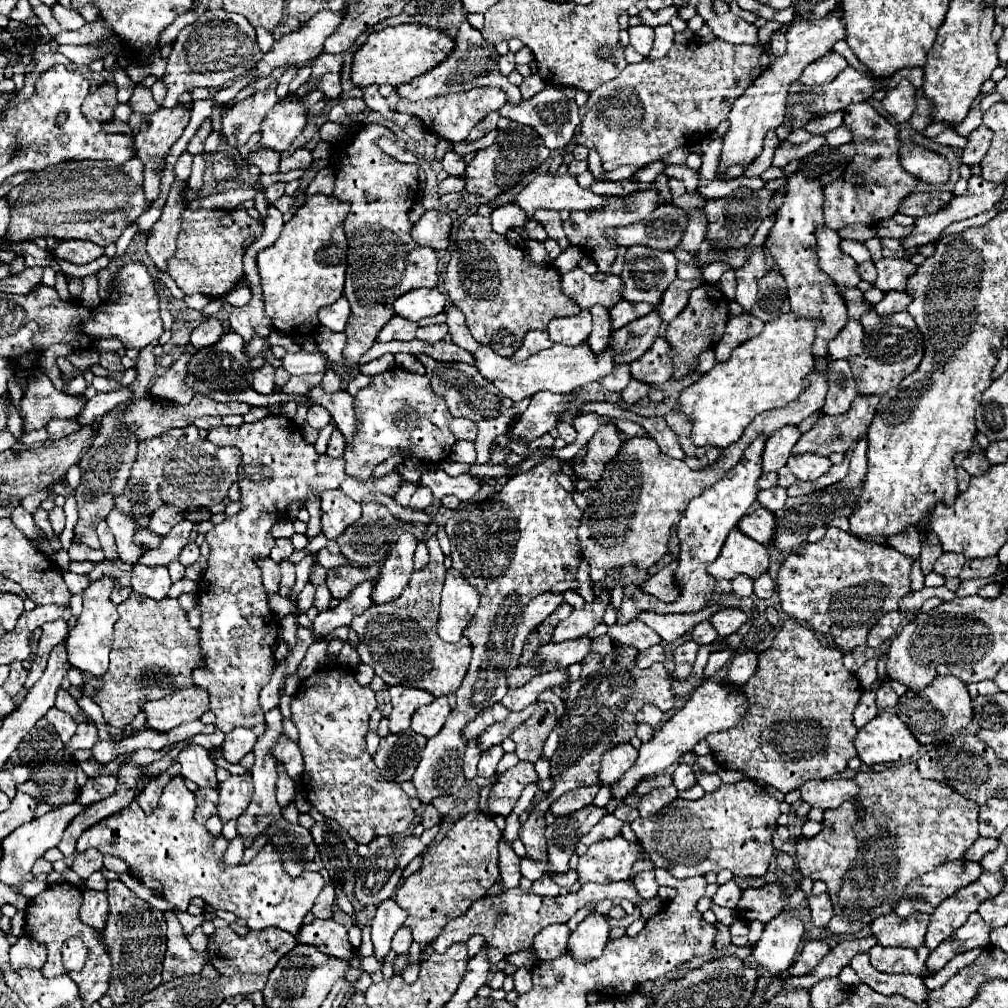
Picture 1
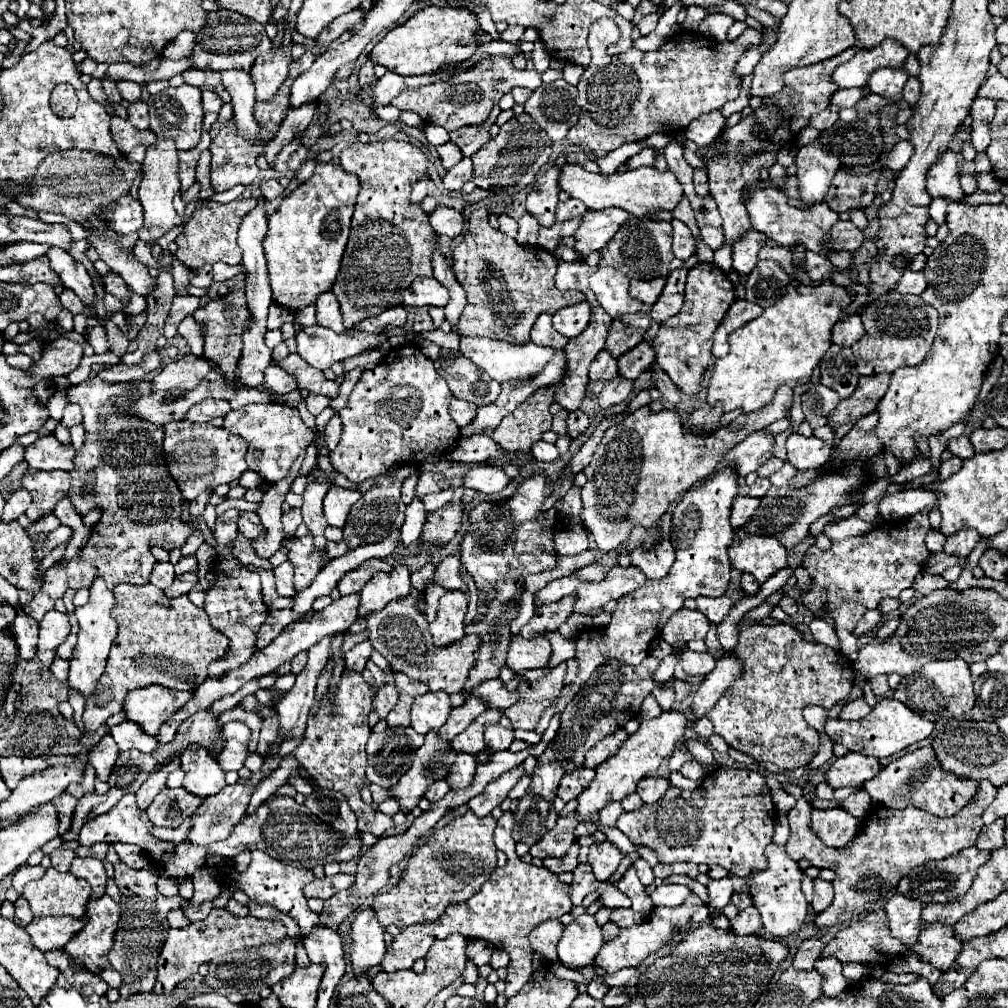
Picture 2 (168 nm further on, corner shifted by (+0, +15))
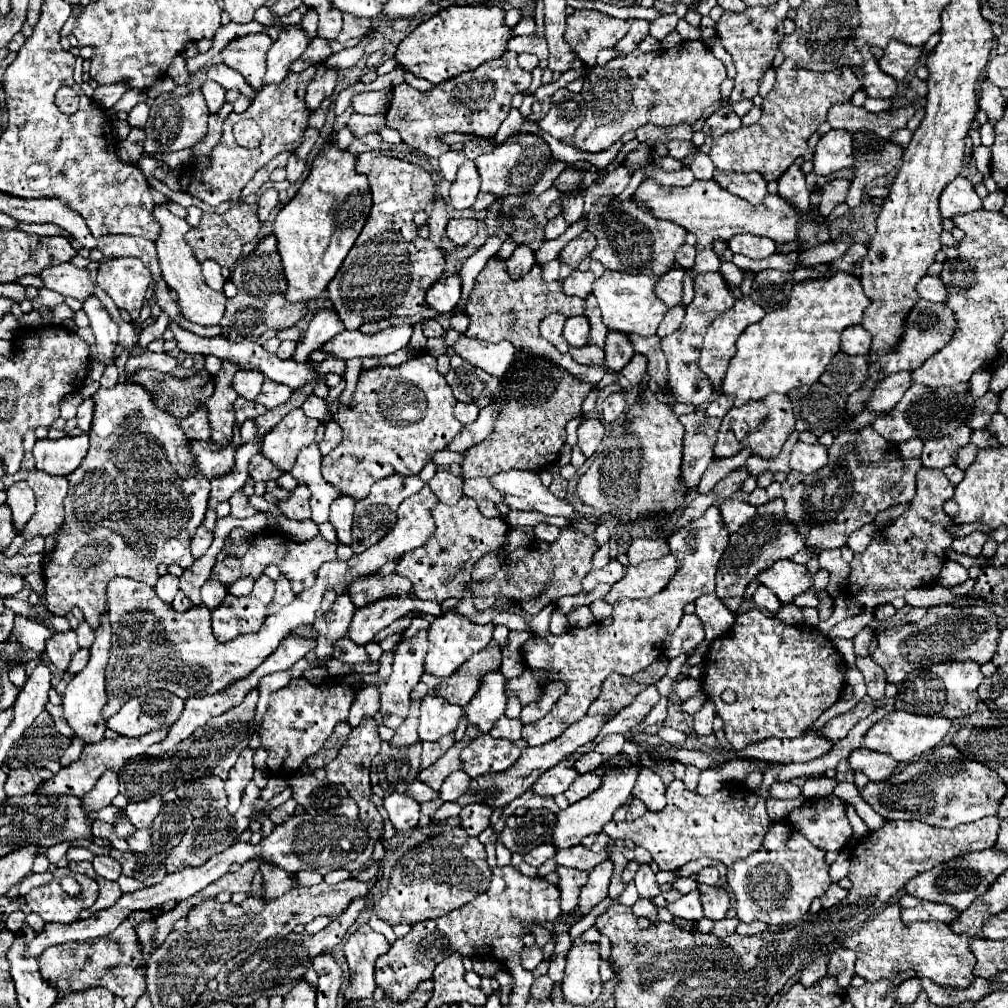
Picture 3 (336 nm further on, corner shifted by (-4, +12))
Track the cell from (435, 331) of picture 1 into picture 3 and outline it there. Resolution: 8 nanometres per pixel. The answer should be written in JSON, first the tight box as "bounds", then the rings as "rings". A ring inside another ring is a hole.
{"bounds":[422,319,444,337],"rings":[[[428,319],[428,321],[424,321],[424,325],[422,325],[422,333],[424,333],[426,337],[440,337],[440,335],[444,333],[444,329],[442,329],[442,325],[440,325],[436,319]]]}

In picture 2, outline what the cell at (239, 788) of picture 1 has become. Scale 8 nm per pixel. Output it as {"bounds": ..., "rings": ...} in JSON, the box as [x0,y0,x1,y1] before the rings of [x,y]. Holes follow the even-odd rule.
{"bounds":[186,774,262,846],"rings":[[[252,774],[250,780],[240,780],[238,784],[234,786],[226,786],[218,796],[210,796],[202,802],[202,810],[194,812],[192,816],[192,826],[190,826],[190,832],[186,836],[186,840],[190,844],[196,844],[196,846],[208,846],[212,842],[218,842],[218,840],[226,840],[230,834],[232,834],[232,828],[242,820],[242,814],[246,812],[246,806],[250,802],[250,796],[256,788],[256,784],[262,780],[262,774]]]}

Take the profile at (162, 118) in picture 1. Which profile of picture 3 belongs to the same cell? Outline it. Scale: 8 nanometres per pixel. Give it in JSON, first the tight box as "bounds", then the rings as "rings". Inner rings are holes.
{"bounds":[152,201,226,325],"rings":[[[168,201],[154,205],[152,209],[154,219],[160,225],[160,235],[154,241],[156,243],[156,251],[158,251],[158,263],[160,263],[160,275],[162,279],[178,291],[178,303],[182,309],[182,315],[192,321],[192,323],[200,323],[200,325],[218,325],[222,315],[224,315],[224,303],[226,303],[226,295],[222,291],[212,291],[208,289],[208,285],[204,283],[204,277],[200,273],[200,263],[194,259],[190,245],[184,241],[186,231],[190,229],[190,225],[186,223],[186,219],[180,219],[176,215],[170,213],[168,209]]]}

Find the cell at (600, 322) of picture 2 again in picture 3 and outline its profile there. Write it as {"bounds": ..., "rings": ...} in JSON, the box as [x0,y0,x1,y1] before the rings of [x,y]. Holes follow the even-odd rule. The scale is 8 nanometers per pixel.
{"bounds":[584,295,608,347],"rings":[[[588,295],[586,297],[586,313],[584,315],[590,321],[590,343],[588,345],[604,347],[606,335],[608,335],[608,327],[602,323],[602,315],[598,311],[598,303],[596,303],[594,295]]]}

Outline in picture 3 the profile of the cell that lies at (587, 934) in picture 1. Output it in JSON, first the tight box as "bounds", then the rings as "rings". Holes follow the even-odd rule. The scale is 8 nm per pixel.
{"bounds":[562,937,602,1007],"rings":[[[576,937],[566,955],[566,975],[562,981],[562,993],[568,1003],[590,1007],[596,1001],[602,989],[598,965],[600,945]]]}

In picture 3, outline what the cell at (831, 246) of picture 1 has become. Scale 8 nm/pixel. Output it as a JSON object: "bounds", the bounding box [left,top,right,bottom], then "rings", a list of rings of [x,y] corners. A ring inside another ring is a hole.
{"bounds":[714,171,768,205],"rings":[[[714,171],[714,181],[724,187],[726,191],[746,199],[750,205],[762,203],[762,199],[768,195],[766,181],[758,173],[724,173]]]}

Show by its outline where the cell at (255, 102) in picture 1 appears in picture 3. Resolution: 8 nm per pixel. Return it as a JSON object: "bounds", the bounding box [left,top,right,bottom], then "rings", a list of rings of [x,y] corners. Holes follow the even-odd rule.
{"bounds":[264,25,308,85],"rings":[[[294,25],[288,31],[280,31],[278,39],[268,51],[268,69],[264,75],[264,85],[278,85],[290,75],[290,65],[304,53],[308,39],[304,31]]]}

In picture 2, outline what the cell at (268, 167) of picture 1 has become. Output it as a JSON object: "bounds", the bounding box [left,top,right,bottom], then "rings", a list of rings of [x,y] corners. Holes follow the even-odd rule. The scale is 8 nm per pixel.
{"bounds":[220,70,258,140],"rings":[[[224,70],[220,74],[222,86],[232,96],[234,106],[234,122],[238,126],[238,134],[248,140],[258,140],[258,124],[254,120],[254,84],[248,72],[242,70]]]}

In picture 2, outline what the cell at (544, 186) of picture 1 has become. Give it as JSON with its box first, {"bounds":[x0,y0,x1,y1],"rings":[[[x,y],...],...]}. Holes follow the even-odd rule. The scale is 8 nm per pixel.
{"bounds":[560,164,684,216],"rings":[[[566,164],[560,174],[560,190],[568,192],[572,198],[582,200],[590,210],[604,210],[604,208],[622,208],[634,216],[648,216],[656,214],[662,210],[672,212],[680,198],[684,196],[684,190],[676,176],[666,170],[660,172],[654,166],[642,166],[630,172],[622,174],[612,174],[612,176],[602,176],[602,174],[592,174],[586,172],[582,166],[572,166]]]}

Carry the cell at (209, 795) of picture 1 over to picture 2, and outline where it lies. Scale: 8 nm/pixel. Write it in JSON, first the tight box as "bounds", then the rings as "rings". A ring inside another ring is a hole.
{"bounds":[146,788,202,828],"rings":[[[164,788],[150,808],[146,810],[150,822],[154,826],[166,826],[166,828],[178,828],[184,818],[192,816],[196,808],[202,804],[202,798],[190,796],[184,788]]]}

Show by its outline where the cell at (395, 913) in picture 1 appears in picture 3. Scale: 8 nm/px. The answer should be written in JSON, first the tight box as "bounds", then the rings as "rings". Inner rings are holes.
{"bounds":[344,923,390,1001],"rings":[[[368,923],[360,925],[346,941],[344,953],[350,967],[350,987],[344,991],[346,1001],[372,997],[374,983],[374,963],[380,955],[388,951],[390,943],[384,935],[376,933]]]}

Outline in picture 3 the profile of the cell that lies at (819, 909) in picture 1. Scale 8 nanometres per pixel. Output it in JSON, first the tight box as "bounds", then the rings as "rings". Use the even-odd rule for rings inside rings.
{"bounds":[820,883,848,909],"rings":[[[832,883],[832,885],[830,885],[830,889],[820,897],[820,901],[822,901],[822,909],[828,909],[828,907],[832,907],[832,905],[840,903],[846,895],[848,895],[848,891],[846,891],[846,889],[842,889],[840,885]]]}

